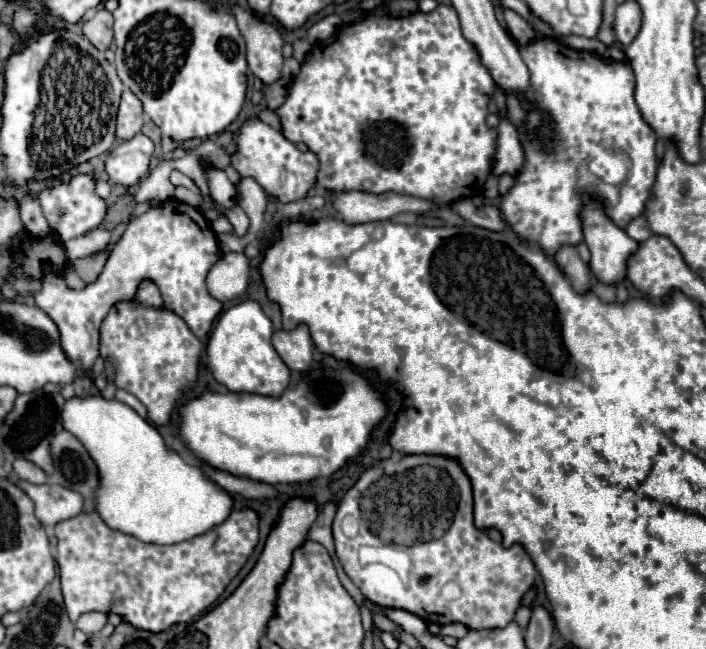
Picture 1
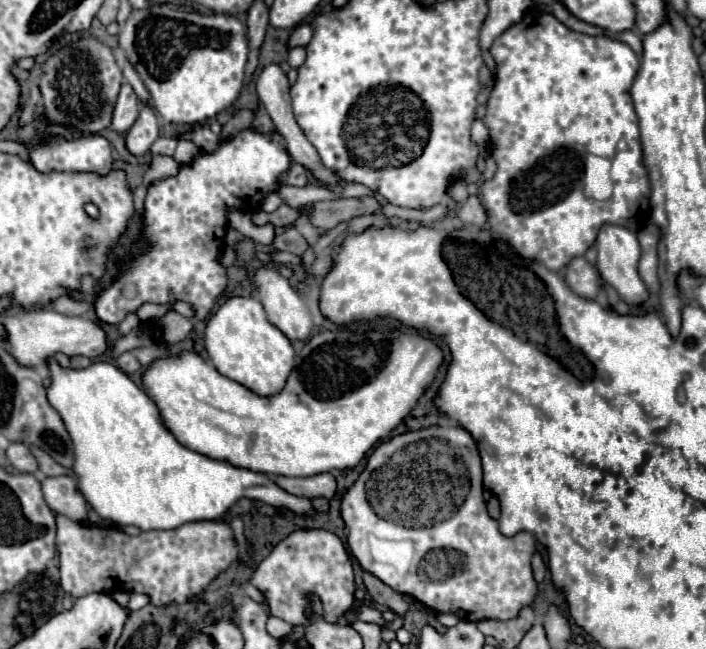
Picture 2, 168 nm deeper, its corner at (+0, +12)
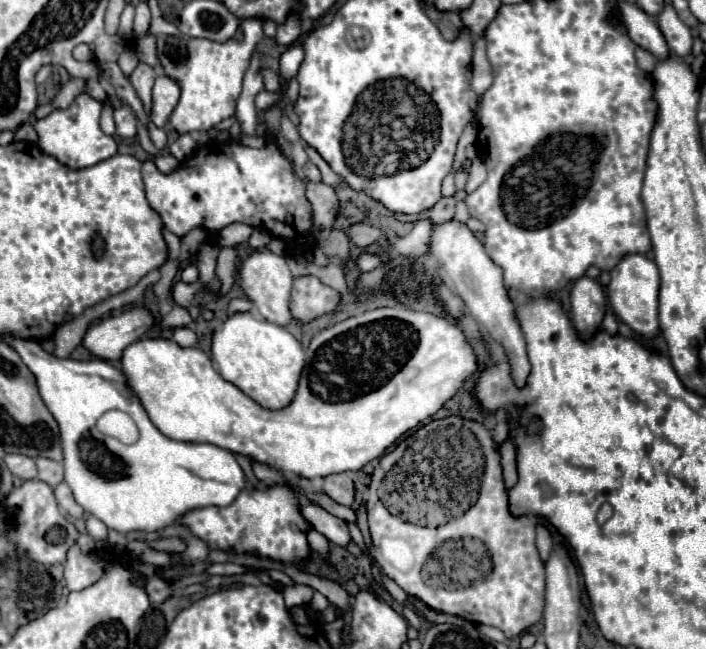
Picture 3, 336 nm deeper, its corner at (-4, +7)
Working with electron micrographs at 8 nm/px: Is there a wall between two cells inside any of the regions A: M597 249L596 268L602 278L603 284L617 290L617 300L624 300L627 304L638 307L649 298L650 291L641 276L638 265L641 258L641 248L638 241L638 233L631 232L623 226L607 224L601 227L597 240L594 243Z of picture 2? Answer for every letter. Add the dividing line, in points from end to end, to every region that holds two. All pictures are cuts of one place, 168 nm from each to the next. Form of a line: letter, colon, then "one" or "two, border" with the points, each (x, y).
A: one

